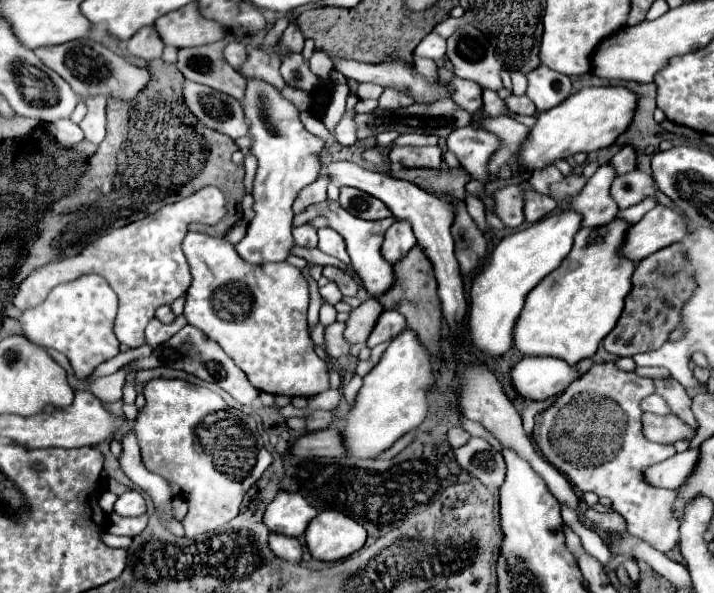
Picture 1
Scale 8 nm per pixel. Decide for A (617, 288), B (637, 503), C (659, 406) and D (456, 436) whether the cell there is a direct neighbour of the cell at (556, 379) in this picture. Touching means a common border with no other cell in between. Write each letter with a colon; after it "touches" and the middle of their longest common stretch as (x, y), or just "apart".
A: touches (553, 357)
B: touches (570, 383)
C: apart
D: apart

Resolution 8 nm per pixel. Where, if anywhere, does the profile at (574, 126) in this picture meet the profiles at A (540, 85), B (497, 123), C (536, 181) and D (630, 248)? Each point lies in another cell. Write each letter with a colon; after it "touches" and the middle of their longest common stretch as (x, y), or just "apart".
A: touches (558, 104)
B: touches (521, 145)
C: touches (542, 169)
D: apart

